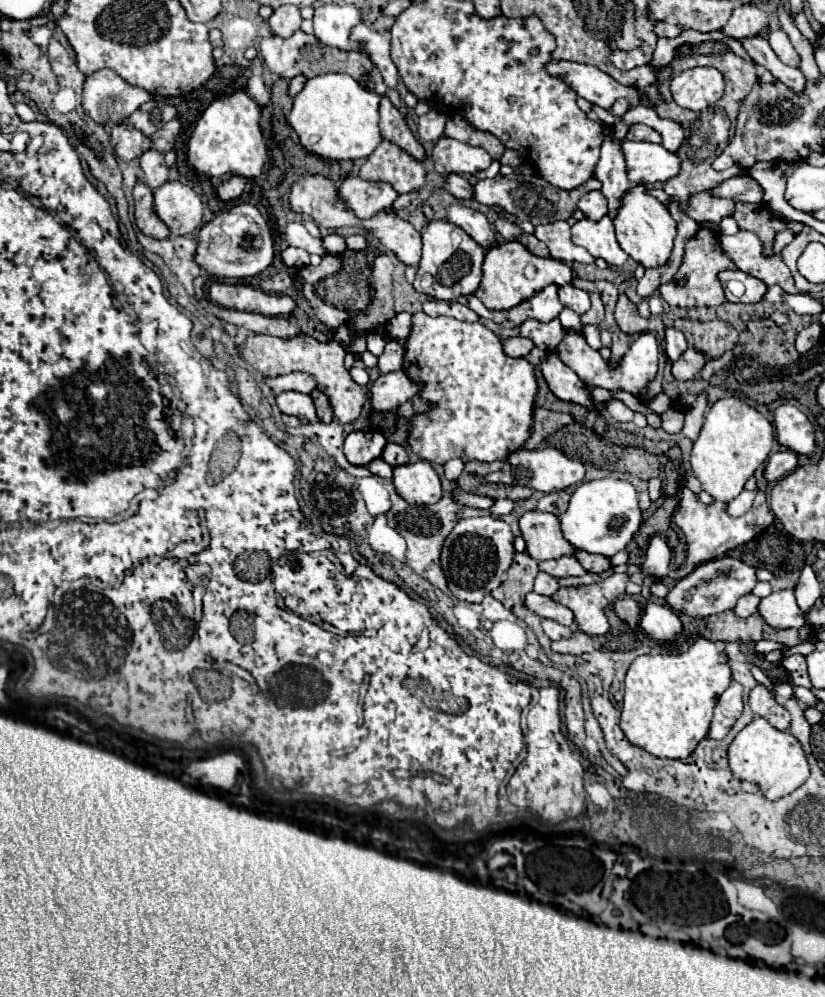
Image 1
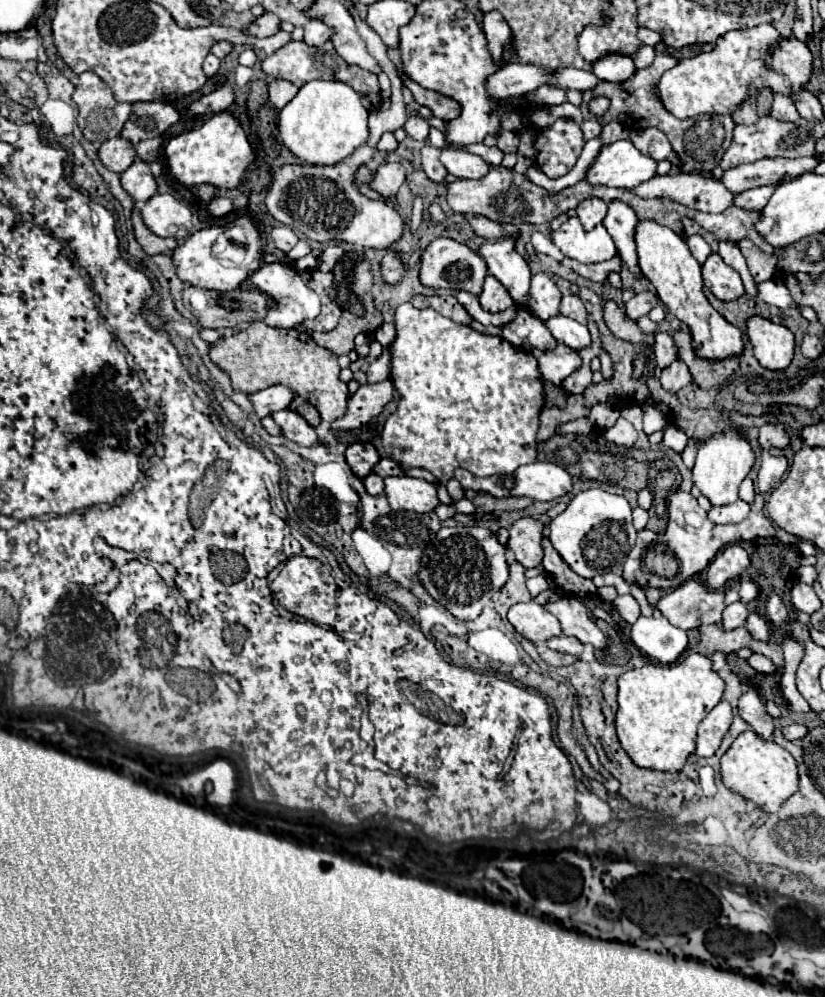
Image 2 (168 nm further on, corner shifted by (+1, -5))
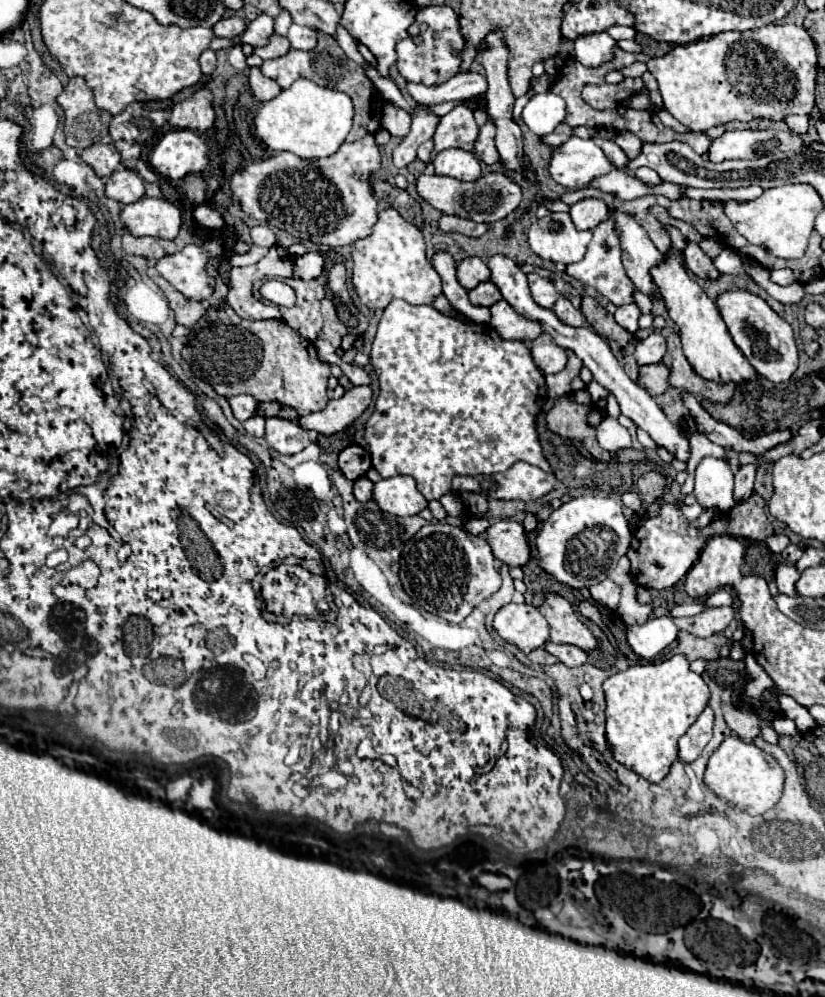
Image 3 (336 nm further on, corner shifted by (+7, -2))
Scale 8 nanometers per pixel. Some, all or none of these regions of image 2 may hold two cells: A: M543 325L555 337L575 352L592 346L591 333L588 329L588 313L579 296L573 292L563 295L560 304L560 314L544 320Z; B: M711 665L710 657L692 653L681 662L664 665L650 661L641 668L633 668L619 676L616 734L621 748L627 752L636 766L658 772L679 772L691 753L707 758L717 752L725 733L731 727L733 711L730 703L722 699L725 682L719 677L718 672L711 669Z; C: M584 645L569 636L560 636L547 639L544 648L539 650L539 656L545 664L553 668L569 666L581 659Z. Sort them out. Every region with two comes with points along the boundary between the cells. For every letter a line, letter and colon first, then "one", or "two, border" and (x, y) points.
A: two, border (560, 314), (562, 313), (587, 325)
B: two, border (721, 698), (698, 723), (694, 740), (694, 752)
C: two, border (544, 648), (568, 653), (578, 658)

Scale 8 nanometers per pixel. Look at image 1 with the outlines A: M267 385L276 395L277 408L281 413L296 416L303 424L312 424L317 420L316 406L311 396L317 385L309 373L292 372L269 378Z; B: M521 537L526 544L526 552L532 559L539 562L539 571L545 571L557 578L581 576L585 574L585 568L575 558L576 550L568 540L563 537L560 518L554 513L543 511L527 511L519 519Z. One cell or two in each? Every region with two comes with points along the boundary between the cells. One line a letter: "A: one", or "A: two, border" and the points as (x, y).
A: two, border (310, 394), (289, 389), (280, 392), (276, 396)
B: two, border (574, 557), (560, 556), (539, 562)

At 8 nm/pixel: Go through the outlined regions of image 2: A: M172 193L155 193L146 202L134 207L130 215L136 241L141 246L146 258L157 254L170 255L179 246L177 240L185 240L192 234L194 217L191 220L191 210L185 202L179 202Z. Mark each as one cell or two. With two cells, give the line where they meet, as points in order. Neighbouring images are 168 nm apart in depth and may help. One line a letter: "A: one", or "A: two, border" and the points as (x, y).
A: two, border (138, 206), (140, 218), (154, 233), (161, 237), (170, 236), (176, 240)

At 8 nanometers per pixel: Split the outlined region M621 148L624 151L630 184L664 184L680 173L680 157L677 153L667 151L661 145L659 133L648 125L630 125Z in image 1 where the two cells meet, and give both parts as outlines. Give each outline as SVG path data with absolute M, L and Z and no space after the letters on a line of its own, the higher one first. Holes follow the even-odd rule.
M635 123L630 125L625 140L643 142L648 141L651 143L661 144L661 136L656 130L652 129L648 125L642 123Z
M624 140L621 148L624 151L630 184L664 184L680 173L680 157L677 153L667 151L661 144Z

